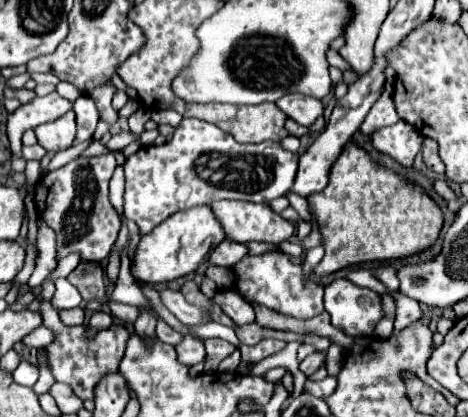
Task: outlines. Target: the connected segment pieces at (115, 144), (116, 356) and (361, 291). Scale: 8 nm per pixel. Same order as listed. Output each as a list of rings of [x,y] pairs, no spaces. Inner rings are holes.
[[[122,131],[122,133],[118,133],[118,135],[112,135],[112,139],[106,143],[106,149],[110,149],[110,151],[116,151],[116,149],[122,149],[132,141],[139,140],[139,136],[132,135],[130,131]]]
[[[38,293],[36,299],[40,301],[40,313],[42,313],[44,325],[54,333],[54,341],[48,347],[44,347],[48,369],[52,371],[56,381],[70,385],[72,391],[82,401],[84,399],[92,399],[94,397],[94,387],[98,385],[100,377],[104,377],[106,373],[116,373],[118,371],[120,359],[124,355],[124,349],[126,349],[126,341],[130,337],[128,329],[124,325],[114,323],[108,329],[98,331],[96,337],[88,339],[86,337],[86,325],[80,325],[80,327],[62,325],[60,317],[58,317],[58,311],[42,297],[42,293]]]
[[[336,279],[326,287],[324,307],[332,317],[332,325],[348,335],[372,335],[374,325],[384,315],[380,295],[348,279]]]

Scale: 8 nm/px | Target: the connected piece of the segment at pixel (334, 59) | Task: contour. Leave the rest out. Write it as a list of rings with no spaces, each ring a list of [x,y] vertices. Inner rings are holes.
[[[330,49],[328,53],[326,53],[326,57],[328,57],[328,63],[332,65],[332,67],[338,67],[342,73],[346,73],[346,75],[350,75],[350,69],[348,69],[348,63],[344,61],[344,59],[340,59],[340,53],[338,51],[334,51],[334,49]]]

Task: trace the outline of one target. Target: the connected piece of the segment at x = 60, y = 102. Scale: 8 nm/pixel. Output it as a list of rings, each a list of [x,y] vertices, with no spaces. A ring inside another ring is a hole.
[[[50,93],[46,97],[34,97],[30,103],[20,105],[14,113],[8,115],[8,139],[14,156],[22,157],[22,133],[26,129],[34,129],[40,123],[54,121],[72,109],[72,103],[58,93]]]

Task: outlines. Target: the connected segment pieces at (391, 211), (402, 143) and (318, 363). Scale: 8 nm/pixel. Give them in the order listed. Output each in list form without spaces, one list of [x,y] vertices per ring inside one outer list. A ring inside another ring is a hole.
[[[354,141],[344,145],[330,169],[328,185],[308,197],[308,207],[316,217],[326,249],[322,261],[314,267],[314,273],[320,277],[356,263],[418,253],[428,249],[442,229],[442,211],[432,197],[420,185],[378,165]]]
[[[404,121],[396,123],[394,127],[378,129],[372,135],[372,143],[376,149],[390,153],[398,163],[406,167],[414,163],[416,149],[422,149],[422,141],[424,141],[424,135],[420,135],[418,129],[414,129]]]
[[[314,351],[314,353],[310,353],[310,355],[300,363],[300,371],[304,371],[306,375],[312,375],[312,373],[316,373],[324,363],[326,363],[326,353]]]

